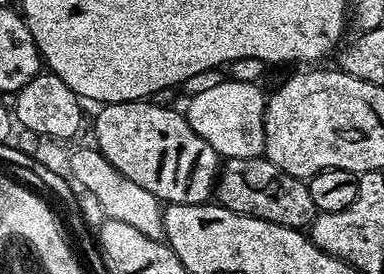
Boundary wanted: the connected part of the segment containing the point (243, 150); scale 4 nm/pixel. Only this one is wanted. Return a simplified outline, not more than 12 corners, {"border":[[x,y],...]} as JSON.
{"border":[[214,83],[186,120],[226,159],[265,152],[267,96]]}

